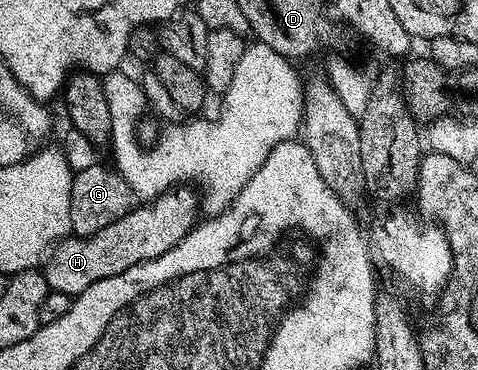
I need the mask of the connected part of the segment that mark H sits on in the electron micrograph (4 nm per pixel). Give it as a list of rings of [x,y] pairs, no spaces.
[[[177,185],[147,204],[137,205],[114,220],[114,224],[106,224],[102,232],[94,232],[88,238],[65,236],[59,239],[42,262],[42,273],[49,290],[69,296],[81,294],[90,288],[90,284],[98,284],[98,280],[118,276],[126,268],[134,268],[174,248],[192,229],[196,220],[194,210],[196,202],[198,206],[198,198],[192,195],[192,190],[191,185]]]

